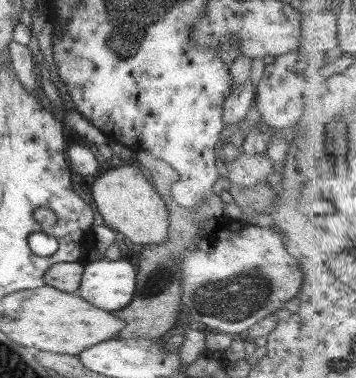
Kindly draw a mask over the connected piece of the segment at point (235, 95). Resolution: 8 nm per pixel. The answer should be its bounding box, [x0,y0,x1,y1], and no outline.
[221,79,254,125]

